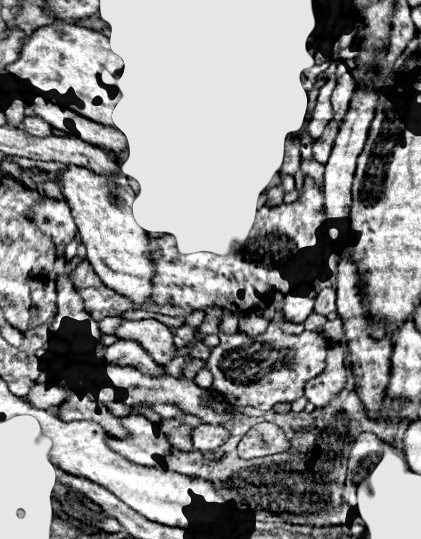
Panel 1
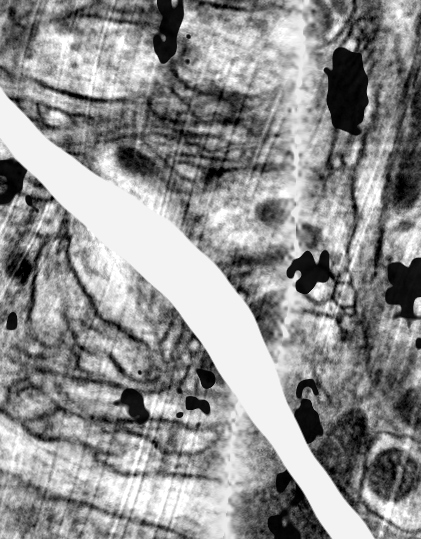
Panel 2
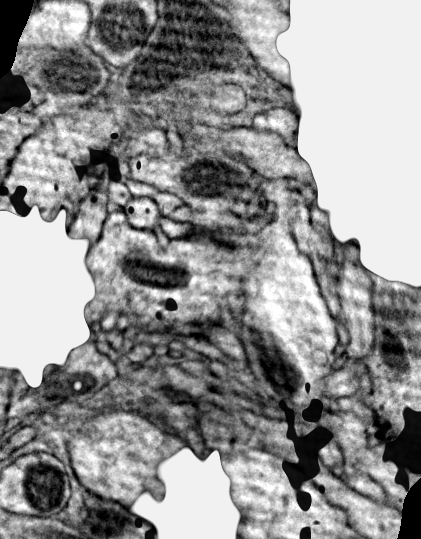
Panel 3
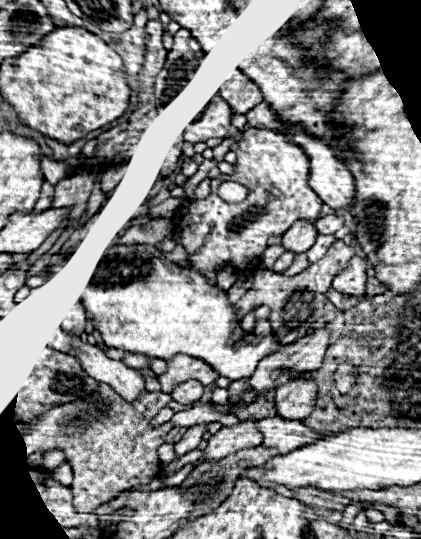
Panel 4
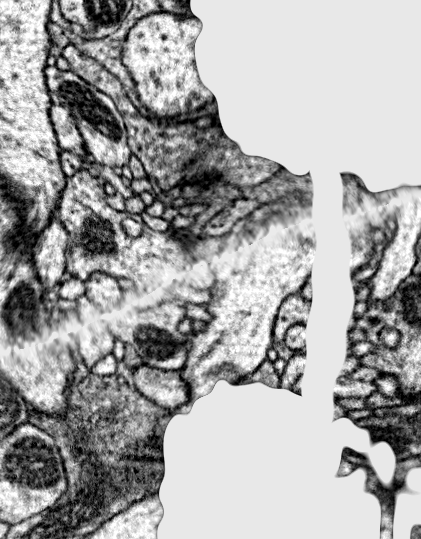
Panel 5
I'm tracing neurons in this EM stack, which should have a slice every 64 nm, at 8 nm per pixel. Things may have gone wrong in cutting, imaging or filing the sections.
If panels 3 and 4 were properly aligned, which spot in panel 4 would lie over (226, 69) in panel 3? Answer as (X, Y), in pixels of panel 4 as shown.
(371, 395)

